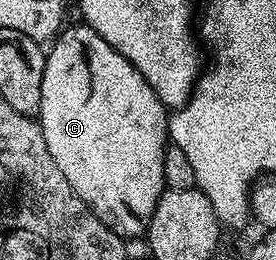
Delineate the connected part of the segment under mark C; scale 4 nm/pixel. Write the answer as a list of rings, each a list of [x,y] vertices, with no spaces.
[[[87,25],[79,26],[65,26],[60,34],[51,40],[50,46],[52,48],[50,46],[47,48],[44,61],[44,76],[42,77],[42,105],[40,106],[38,122],[42,133],[46,137],[46,149],[50,149],[50,157],[54,157],[54,165],[58,165],[58,169],[62,169],[62,177],[66,177],[66,181],[70,181],[74,193],[78,193],[78,197],[82,197],[82,201],[86,206],[110,230],[118,233],[120,238],[138,238],[147,232],[148,222],[152,216],[150,212],[144,211],[144,207],[148,207],[148,199],[152,199],[152,191],[148,191],[148,187],[156,187],[156,191],[160,195],[166,189],[164,178],[162,177],[162,157],[164,156],[165,146],[169,142],[169,112],[161,99],[154,93],[154,89],[150,89],[146,77],[142,77],[142,73],[138,73],[138,69],[134,69],[134,65],[130,65],[130,61],[126,61],[126,57],[122,57],[122,53],[118,53],[110,45],[106,45],[106,41],[102,41],[102,37],[98,37],[98,33],[94,33],[92,27]]]

